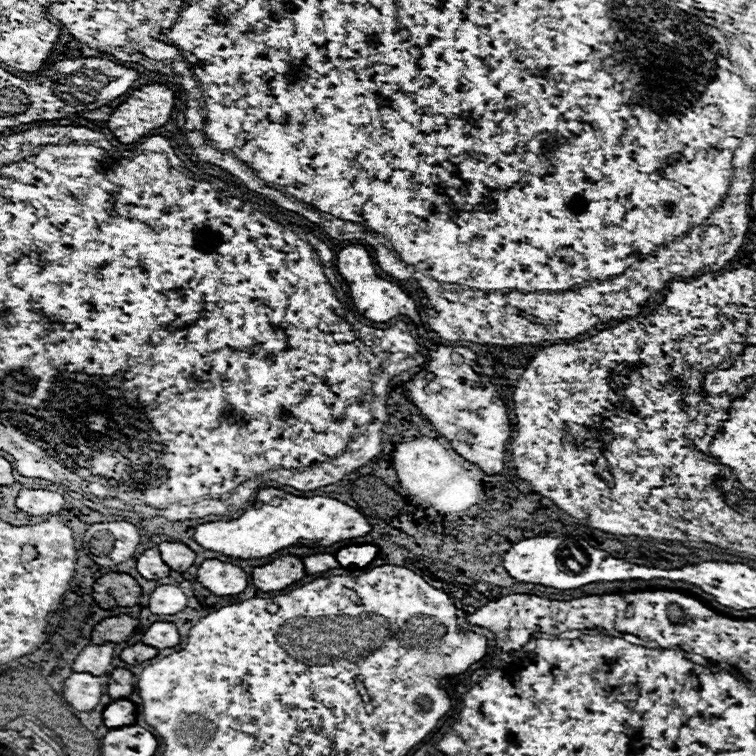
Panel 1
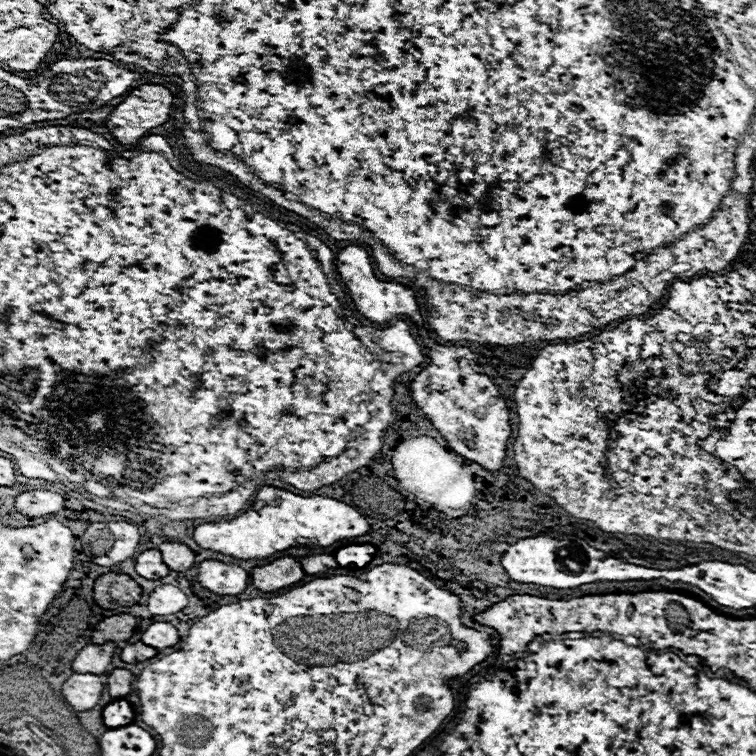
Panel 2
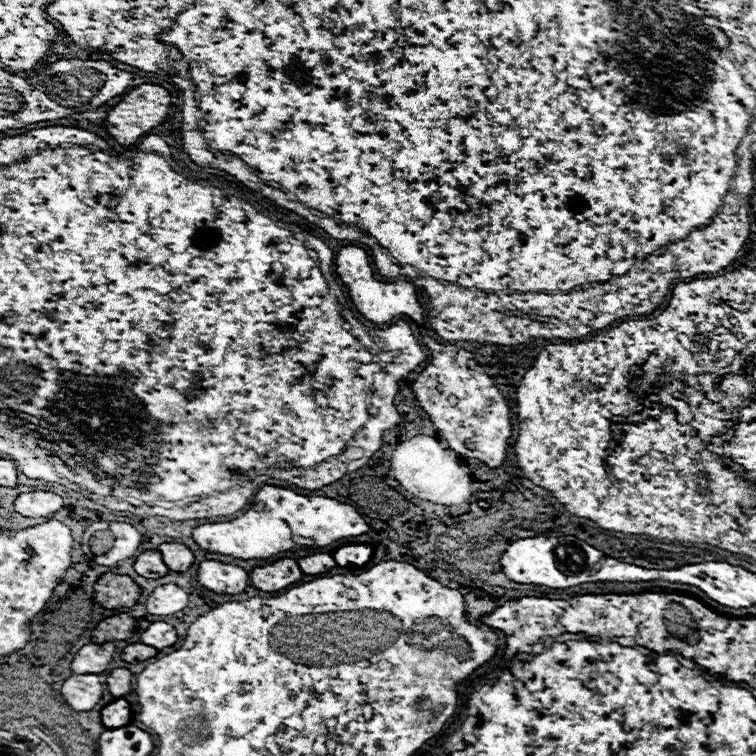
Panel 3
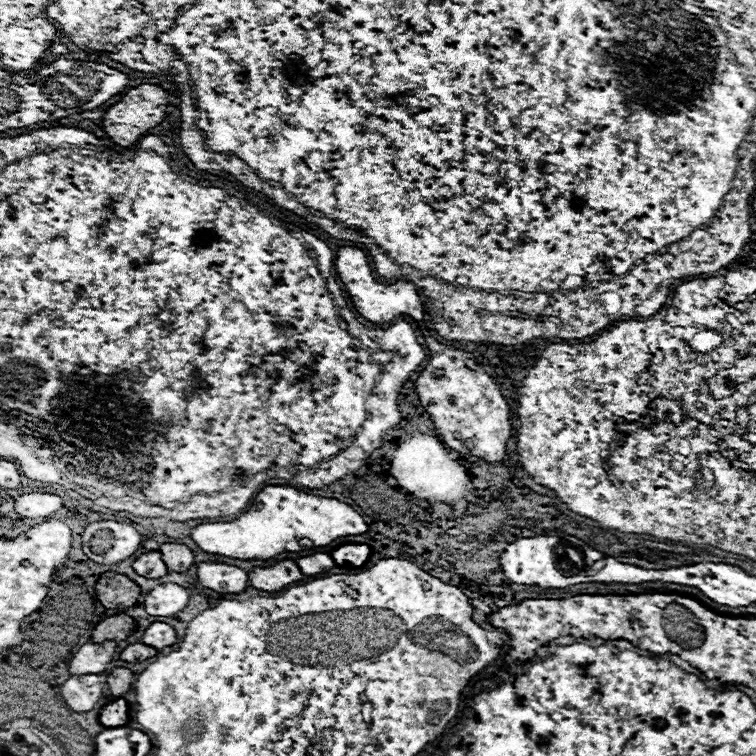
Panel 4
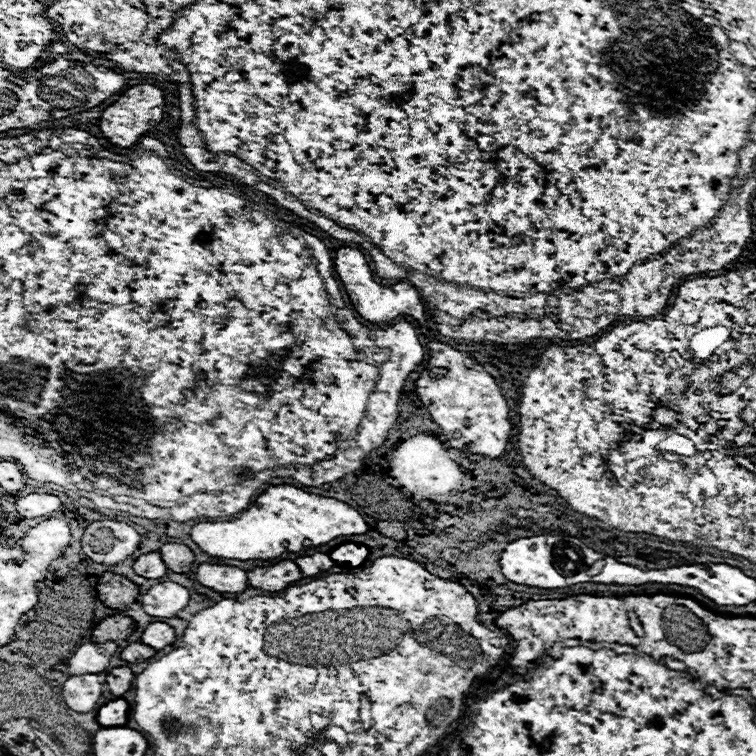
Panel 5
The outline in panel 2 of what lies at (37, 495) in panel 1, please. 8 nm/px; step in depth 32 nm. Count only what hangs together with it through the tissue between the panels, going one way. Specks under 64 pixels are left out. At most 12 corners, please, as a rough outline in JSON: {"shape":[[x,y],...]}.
{"shape":[[26,490],[16,496],[24,516],[56,514],[64,498],[50,490]]}

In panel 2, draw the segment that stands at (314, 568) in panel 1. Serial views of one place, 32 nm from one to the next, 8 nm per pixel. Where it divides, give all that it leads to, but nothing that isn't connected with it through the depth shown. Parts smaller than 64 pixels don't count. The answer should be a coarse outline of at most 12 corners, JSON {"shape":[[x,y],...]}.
{"shape":[[314,554],[300,562],[306,574],[338,568],[332,554]]}

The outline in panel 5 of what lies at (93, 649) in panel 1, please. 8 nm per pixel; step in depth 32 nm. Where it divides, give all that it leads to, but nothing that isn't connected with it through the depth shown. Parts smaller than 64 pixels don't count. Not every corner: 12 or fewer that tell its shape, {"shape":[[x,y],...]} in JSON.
{"shape":[[114,642],[82,644],[68,662],[68,672],[104,672]]}

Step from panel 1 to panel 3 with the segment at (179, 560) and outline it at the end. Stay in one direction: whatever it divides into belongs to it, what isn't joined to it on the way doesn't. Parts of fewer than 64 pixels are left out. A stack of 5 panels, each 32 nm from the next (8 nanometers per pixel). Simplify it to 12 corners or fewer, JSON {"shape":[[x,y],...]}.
{"shape":[[176,542],[158,546],[164,564],[186,572],[194,564],[188,546]]}

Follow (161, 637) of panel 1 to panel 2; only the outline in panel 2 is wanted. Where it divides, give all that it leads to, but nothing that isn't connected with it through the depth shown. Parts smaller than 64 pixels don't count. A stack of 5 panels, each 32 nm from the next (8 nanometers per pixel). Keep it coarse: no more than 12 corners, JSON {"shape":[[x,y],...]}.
{"shape":[[154,622],[142,634],[156,650],[176,646],[178,630],[170,622]]}

